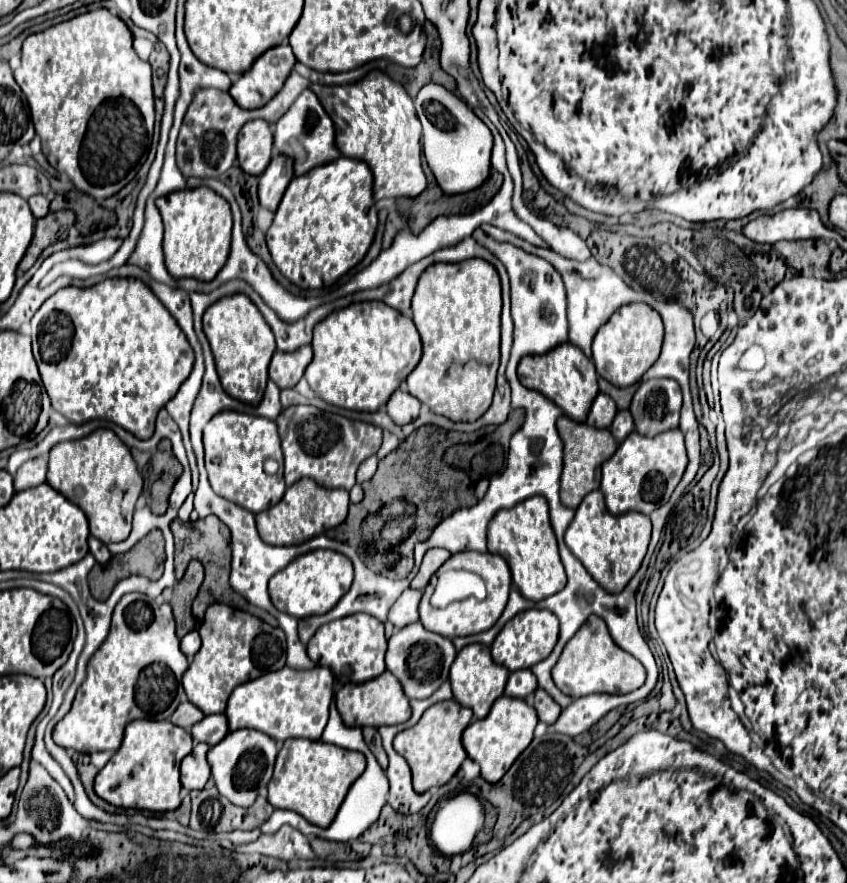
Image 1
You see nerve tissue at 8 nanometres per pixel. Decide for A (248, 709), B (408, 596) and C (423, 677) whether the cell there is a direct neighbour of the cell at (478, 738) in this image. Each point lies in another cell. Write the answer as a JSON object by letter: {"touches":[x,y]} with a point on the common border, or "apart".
{"A":"apart","B":"apart","C":"apart"}

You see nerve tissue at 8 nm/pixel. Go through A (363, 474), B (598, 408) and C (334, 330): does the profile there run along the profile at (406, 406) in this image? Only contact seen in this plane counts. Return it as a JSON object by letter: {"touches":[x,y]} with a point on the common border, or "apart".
{"A":"apart","B":"apart","C":{"touches":[391,394]}}

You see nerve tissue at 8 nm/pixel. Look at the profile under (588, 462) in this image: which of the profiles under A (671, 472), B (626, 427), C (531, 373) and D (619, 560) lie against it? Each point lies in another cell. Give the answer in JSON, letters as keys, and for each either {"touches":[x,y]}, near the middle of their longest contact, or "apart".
{"A":{"touches":[603,462]},"B":{"touches":[612,435]},"C":{"touches":[572,418]},"D":{"touches":[584,497]}}

